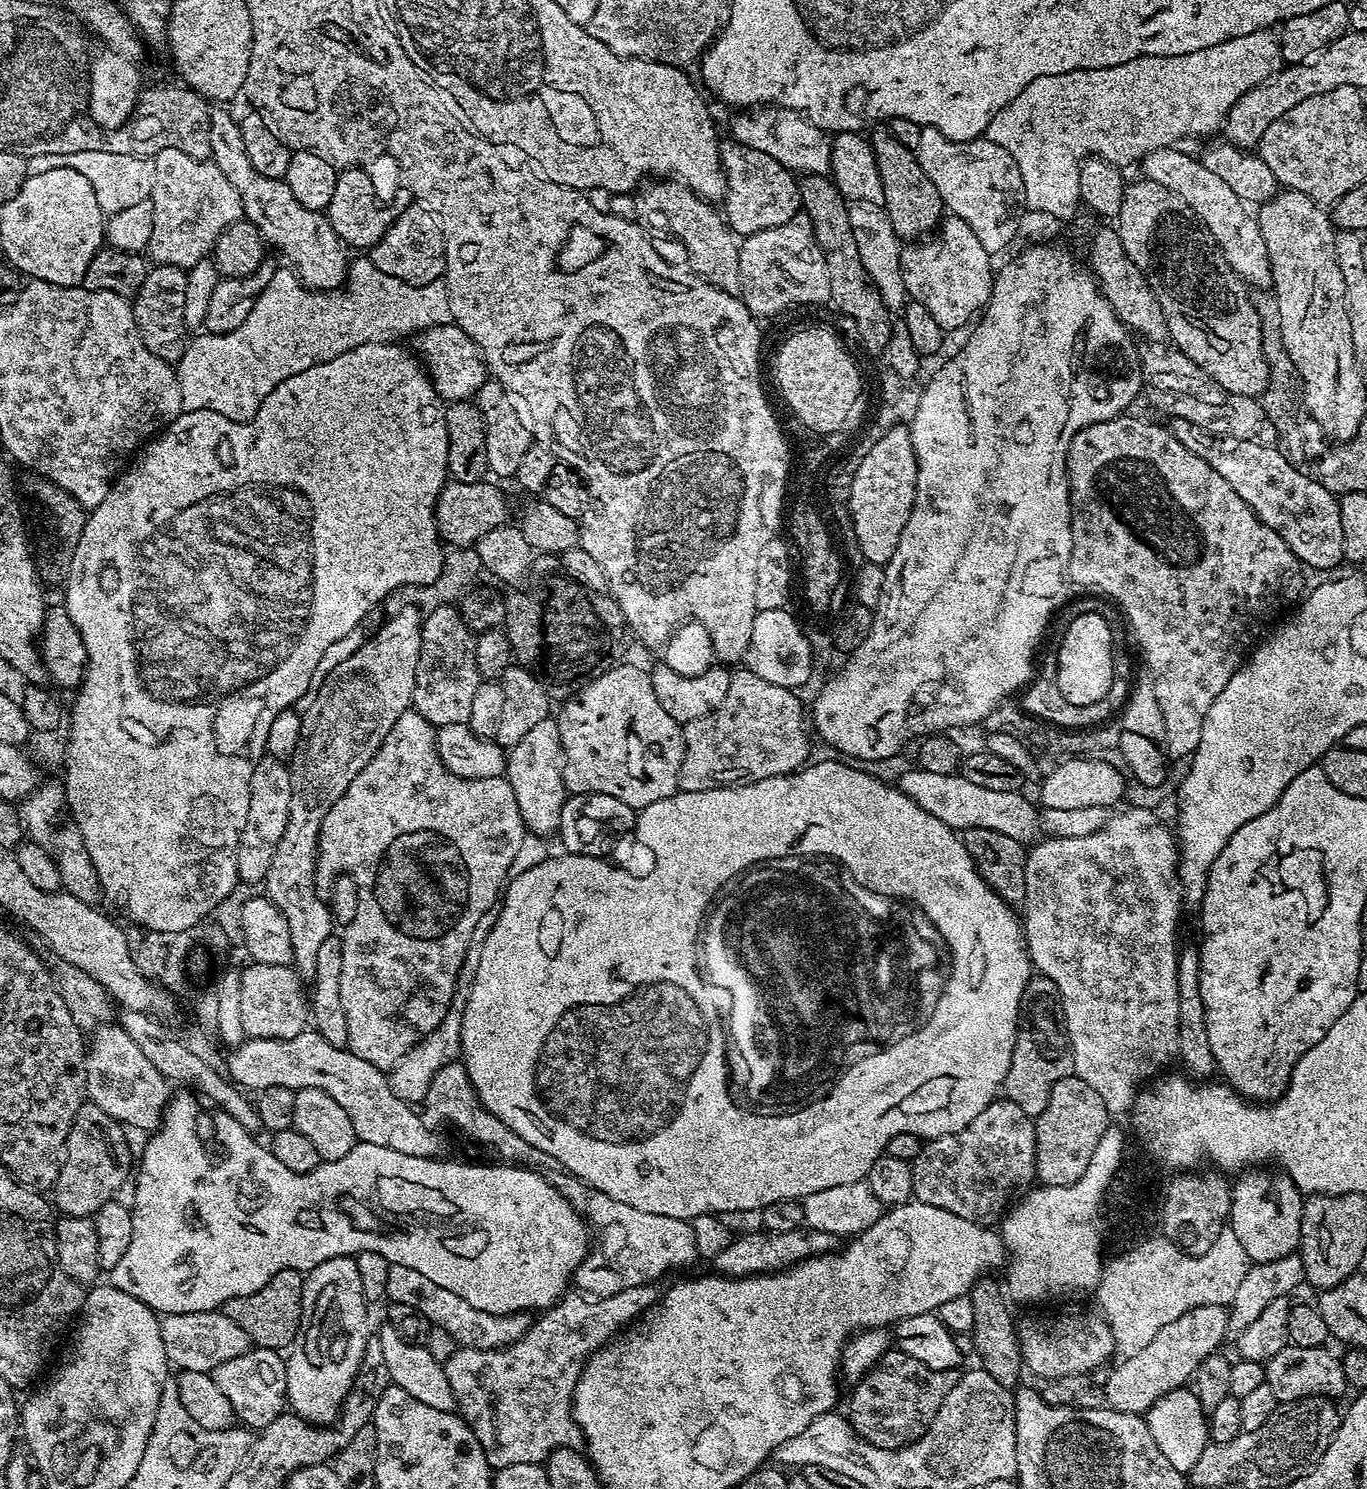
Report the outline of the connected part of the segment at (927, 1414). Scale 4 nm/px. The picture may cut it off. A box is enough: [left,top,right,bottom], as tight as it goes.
[846,1350,960,1446]

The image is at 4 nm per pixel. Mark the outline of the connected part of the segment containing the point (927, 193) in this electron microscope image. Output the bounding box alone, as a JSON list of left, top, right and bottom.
[870,126,946,242]

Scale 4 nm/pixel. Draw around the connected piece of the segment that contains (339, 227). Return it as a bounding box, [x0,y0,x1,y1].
[326,166,414,250]

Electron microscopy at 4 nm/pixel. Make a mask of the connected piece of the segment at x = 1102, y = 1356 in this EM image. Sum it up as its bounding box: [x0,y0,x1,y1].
[1016,1310,1116,1382]

